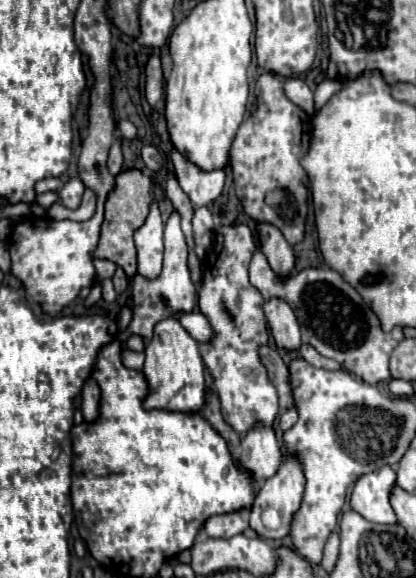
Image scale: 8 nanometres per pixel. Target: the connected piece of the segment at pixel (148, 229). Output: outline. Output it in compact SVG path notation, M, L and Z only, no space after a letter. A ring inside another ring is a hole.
M152 199L148 219L134 233L134 243L138 251L138 273L148 279L158 277L162 271L162 251L164 251L162 229L164 229L164 223L160 219L158 201Z

